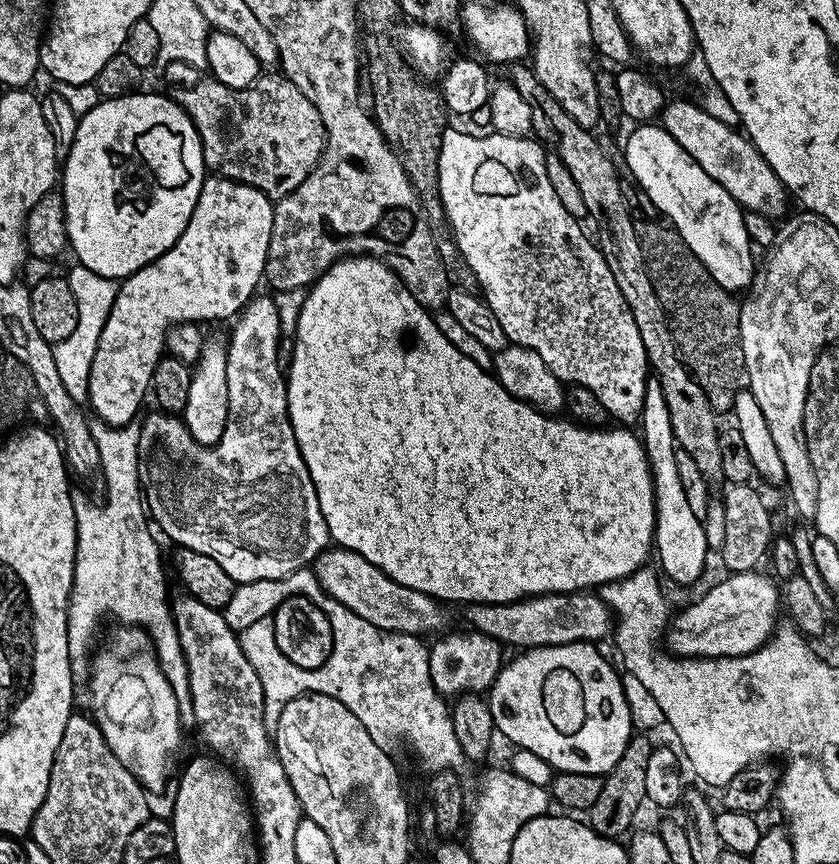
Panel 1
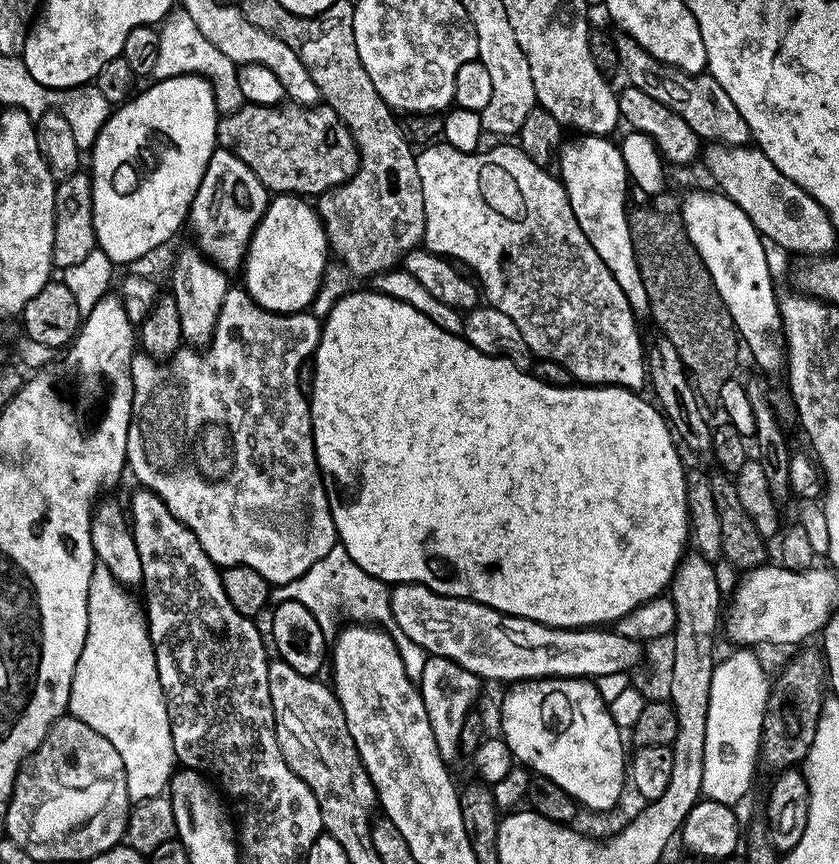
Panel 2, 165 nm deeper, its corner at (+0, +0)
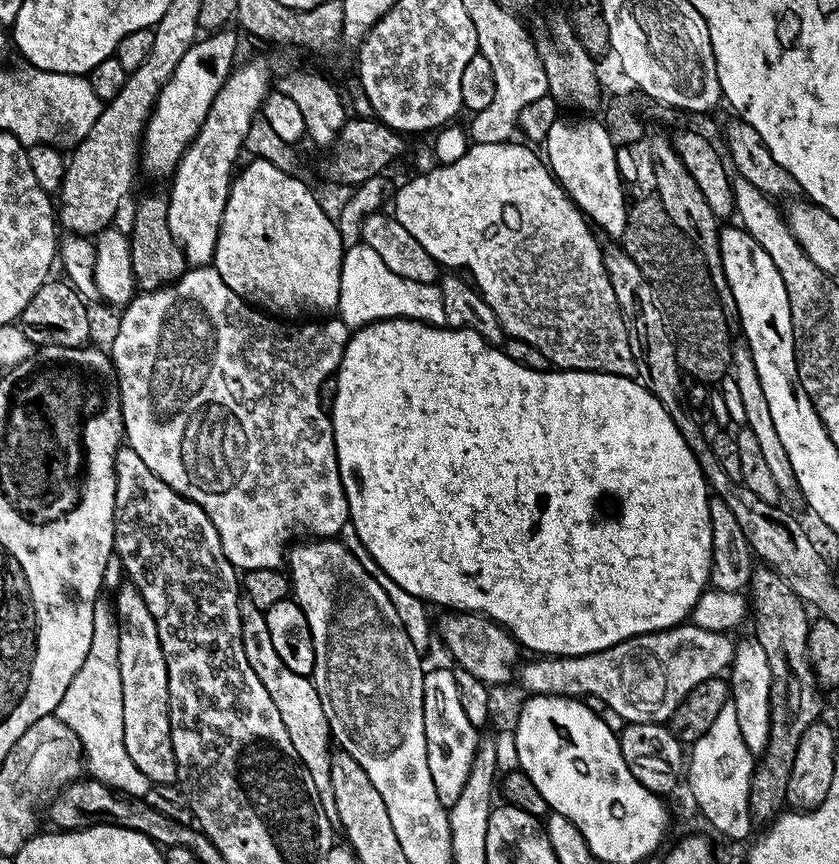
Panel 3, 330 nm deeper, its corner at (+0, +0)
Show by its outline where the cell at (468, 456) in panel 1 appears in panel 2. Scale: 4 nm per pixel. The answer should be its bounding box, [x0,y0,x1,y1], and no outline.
[310,290,690,628]

